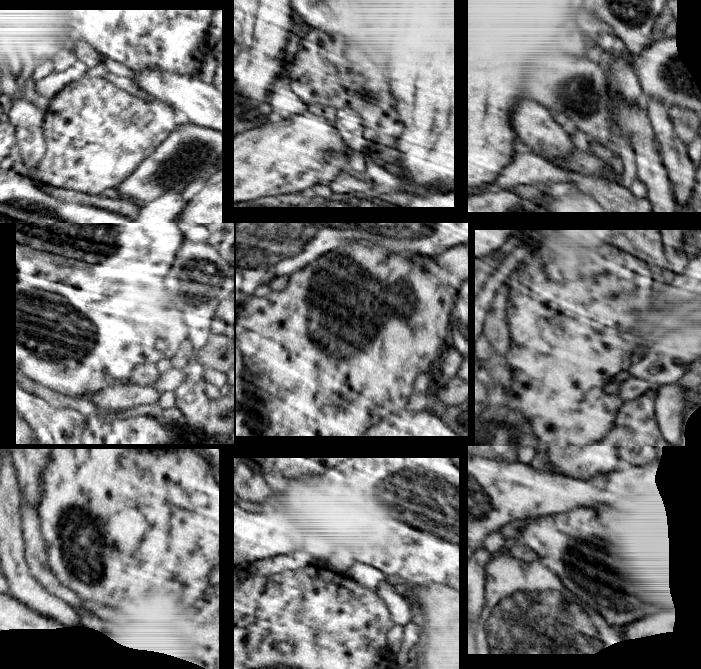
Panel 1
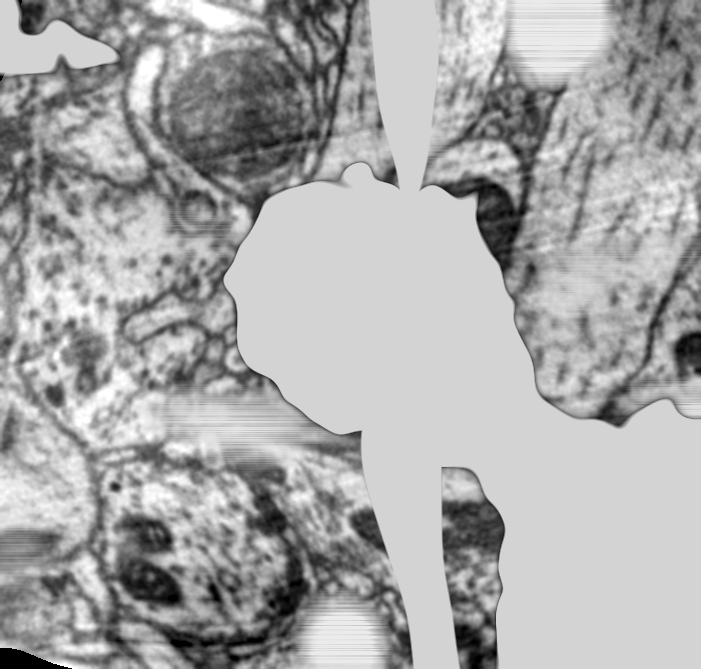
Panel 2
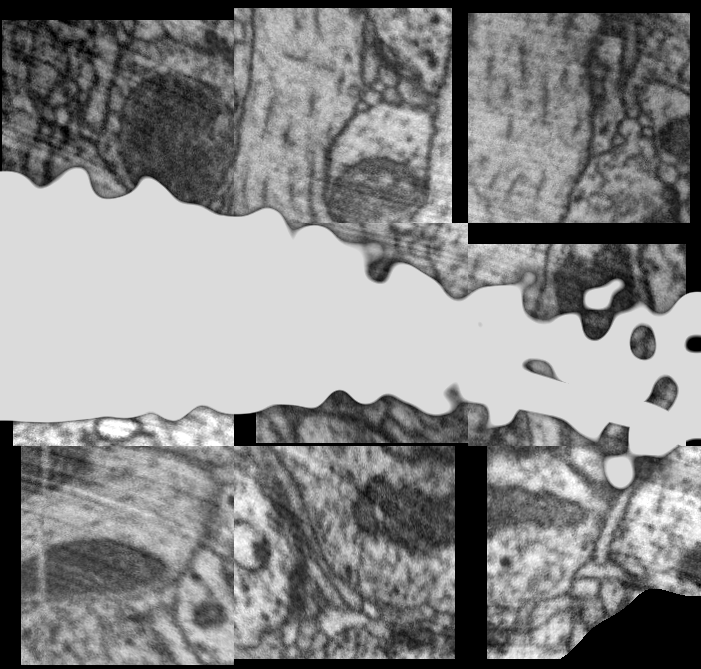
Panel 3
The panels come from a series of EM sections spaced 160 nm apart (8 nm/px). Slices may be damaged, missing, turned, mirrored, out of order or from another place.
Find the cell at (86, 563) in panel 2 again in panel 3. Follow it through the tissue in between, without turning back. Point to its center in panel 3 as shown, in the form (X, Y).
(165, 624)

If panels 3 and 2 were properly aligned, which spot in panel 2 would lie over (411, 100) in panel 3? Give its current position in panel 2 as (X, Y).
(525, 117)

